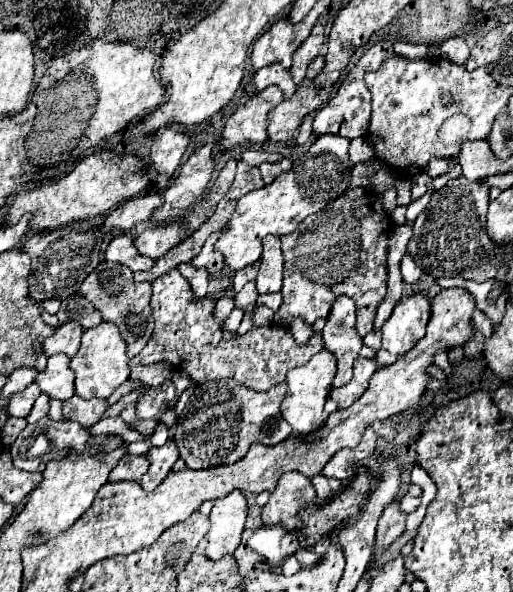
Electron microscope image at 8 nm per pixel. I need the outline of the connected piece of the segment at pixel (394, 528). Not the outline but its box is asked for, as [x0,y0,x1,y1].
[373,500,407,558]

